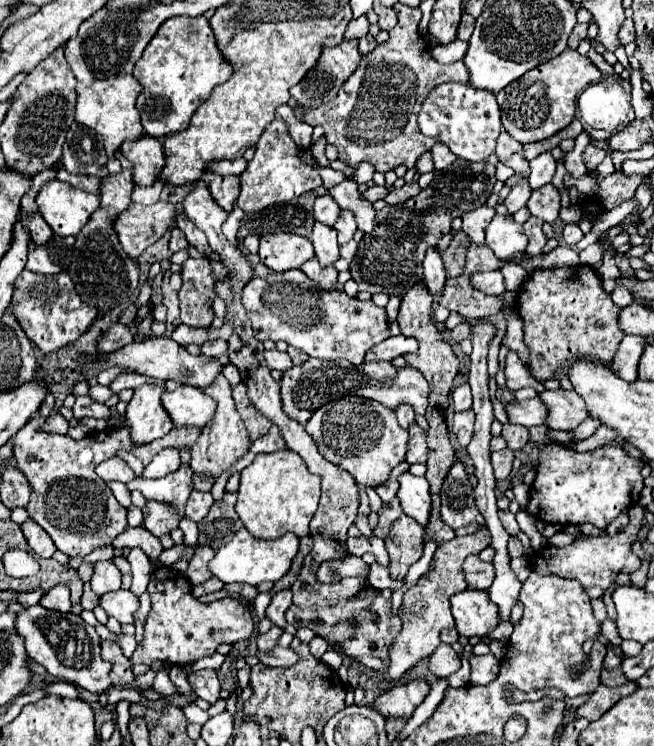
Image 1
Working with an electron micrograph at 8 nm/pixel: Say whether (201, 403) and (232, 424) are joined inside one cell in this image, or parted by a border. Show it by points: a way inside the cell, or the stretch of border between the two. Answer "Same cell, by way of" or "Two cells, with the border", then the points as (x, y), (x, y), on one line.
Two cells, with the border (201, 429), (203, 429), (205, 426), (207, 426), (207, 424), (210, 424), (213, 421), (217, 409), (217, 401), (212, 396), (209, 396), (205, 391)

